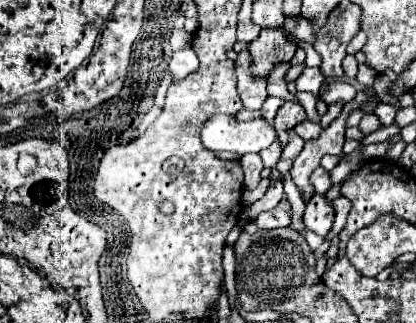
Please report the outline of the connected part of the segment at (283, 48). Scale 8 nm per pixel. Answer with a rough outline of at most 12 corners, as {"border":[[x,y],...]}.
{"border":[[263,29],[249,43],[253,77],[289,63],[297,45],[283,31]]}

